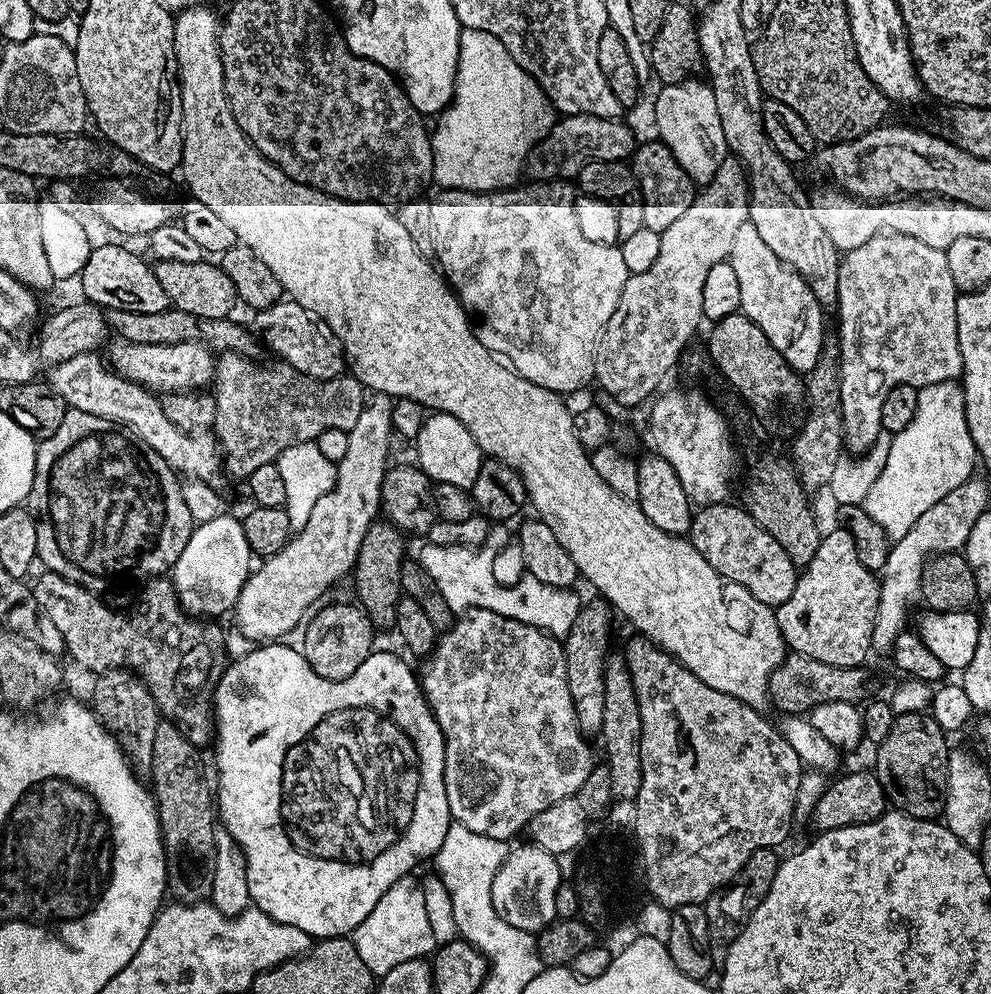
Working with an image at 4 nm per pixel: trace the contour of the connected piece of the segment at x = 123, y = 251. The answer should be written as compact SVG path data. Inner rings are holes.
M99 244L92 249L86 266L78 277L83 299L105 310L134 310L142 314L158 314L169 308L166 290L158 283L155 267L147 264L136 252L120 244Z

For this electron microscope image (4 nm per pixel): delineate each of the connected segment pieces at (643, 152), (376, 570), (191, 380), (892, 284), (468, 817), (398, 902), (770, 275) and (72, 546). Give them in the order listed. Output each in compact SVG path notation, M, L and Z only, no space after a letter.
M652 138L645 142L637 143L635 152L630 157L632 173L636 175L636 185L640 188L642 206L642 222L644 227L662 233L666 226L671 226L675 220L682 218L686 210L695 202L698 188L694 181L678 166L674 154L659 138Z
M377 519L362 540L361 549L358 550L354 577L356 576L356 596L364 613L370 618L373 629L380 628L395 629L396 607L402 595L400 583L402 582L402 566L406 559L404 553L406 537L399 532L394 525L388 523L387 519Z
M116 338L107 348L112 355L111 367L127 380L143 384L153 394L204 390L213 383L216 375L217 357L209 345L201 344L199 340L187 340L177 344L135 344Z
M883 232L880 236L870 238L870 242L866 242L865 245L858 246L858 250L850 250L843 253L840 269L838 270L836 308L838 313L840 312L840 336L838 335L838 343L840 345L839 400L842 402L844 446L849 453L863 454L874 445L879 434L883 431L881 426L882 402L886 402L886 394L890 394L890 390L894 390L894 386L909 384L915 388L922 389L931 384L941 384L953 379L954 374L952 374L951 370L944 368L942 361L936 360L936 347L940 344L940 336L936 331L939 330L940 324L955 325L957 295L958 285L956 276L950 274L950 262L948 261L947 251L943 248L926 246L926 242L918 242L918 238L910 238L906 234Z
M473 608L465 611L464 616L455 621L452 627L439 633L436 648L427 657L422 672L422 687L428 706L444 735L444 781L446 782L446 802L450 806L453 821L466 825L474 834L482 834L486 838L494 838L505 842L511 841L515 832L523 833L527 829L530 818L534 814L542 814L554 802L562 802L562 798L575 796L582 782L590 778L594 767L592 748L587 744L585 733L580 730L576 721L576 707L570 698L570 686L566 678L566 654L564 645L549 632L530 626L526 622L518 622L514 618L506 618L502 614L494 614L485 608Z
M411 875L403 876L366 914L366 918L350 933L352 945L358 950L362 962L371 970L373 977L386 975L394 966L402 962L410 962L428 958L435 953L438 943L430 928L429 915L426 914L425 899L419 879L412 880Z
M751 222L738 226L728 260L734 266L734 274L738 274L738 287L742 290L740 312L749 316L758 330L770 338L770 346L774 346L774 350L786 358L795 372L806 374L814 370L824 349L826 312L814 294L810 294L810 286L806 286L804 279L793 268L787 268L778 254L774 254L774 250L762 242L758 230L754 230Z
M77 408L71 409L66 414L66 418L62 418L62 426L58 426L58 430L50 434L50 438L39 441L36 450L34 486L28 495L26 504L32 517L36 520L36 533L38 534L36 554L45 569L97 594L103 593L103 588L110 587L115 580L124 580L127 576L133 576L134 579L140 580L139 582L144 582L149 578L160 578L171 573L182 550L186 550L186 542L190 542L190 534L194 527L192 515L186 506L182 480L176 469L168 465L154 449L145 447L140 437L126 425L117 424L115 420L107 420L98 414L90 414Z

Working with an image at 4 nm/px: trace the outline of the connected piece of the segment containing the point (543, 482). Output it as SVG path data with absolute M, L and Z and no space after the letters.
M203 6L185 8L174 20L174 54L176 55L176 70L180 85L182 118L184 119L182 173L184 172L184 180L188 183L189 190L192 191L191 199L202 206L210 206L210 210L214 210L214 214L219 214L233 228L237 241L245 244L250 250L254 250L254 254L258 254L258 258L262 258L262 262L266 262L266 266L274 273L274 278L278 278L281 289L297 304L303 306L306 311L311 312L317 320L323 323L325 328L331 330L340 339L347 367L350 372L352 368L351 375L359 380L365 389L391 398L413 400L422 405L425 410L445 412L458 418L458 422L462 422L462 426L466 426L466 430L470 430L474 442L478 442L481 453L485 457L506 462L506 466L510 466L510 470L514 470L522 478L528 491L527 503L531 507L532 504L536 507L535 515L543 520L546 526L550 526L550 530L554 530L554 538L558 538L558 542L562 542L562 550L566 550L566 554L570 554L570 558L574 558L577 573L583 579L585 576L600 591L597 593L607 600L619 615L621 612L640 631L637 633L643 639L650 640L662 651L669 652L678 663L686 666L686 670L690 670L699 680L706 682L706 686L730 694L739 703L749 704L757 710L763 709L769 703L768 680L786 655L786 645L778 630L773 605L758 602L758 598L754 598L754 594L750 594L750 590L722 578L718 574L718 570L714 570L714 566L710 566L710 562L706 562L706 558L702 558L702 554L698 554L691 539L671 536L658 530L658 526L654 526L654 522L650 522L646 518L646 514L642 514L640 505L635 500L625 500L622 494L614 491L598 476L597 470L594 470L592 465L591 455L582 446L582 442L578 442L578 438L574 434L573 413L568 412L567 406L564 405L565 397L559 392L551 392L526 378L522 378L505 361L497 358L486 346L482 346L482 342L476 337L473 321L464 305L456 297L448 281L438 271L437 265L418 252L413 239L407 234L405 227L399 222L397 213L391 207L374 202L339 200L333 196L327 196L325 192L319 192L316 188L310 188L307 184L291 180L282 169L268 161L248 141L246 134L238 126L234 114L230 110L230 102L226 94L226 82L220 57L220 25L221 21L218 16Z

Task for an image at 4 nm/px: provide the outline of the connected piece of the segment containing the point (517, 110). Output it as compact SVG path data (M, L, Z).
M466 28L460 34L452 102L436 122L430 132L433 181L444 190L499 192L519 181L532 147L552 129L554 109L539 82L510 58L494 34Z

